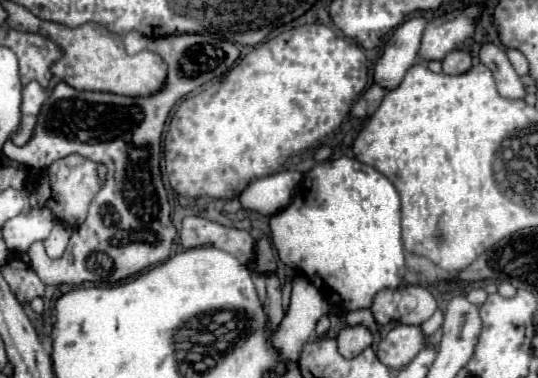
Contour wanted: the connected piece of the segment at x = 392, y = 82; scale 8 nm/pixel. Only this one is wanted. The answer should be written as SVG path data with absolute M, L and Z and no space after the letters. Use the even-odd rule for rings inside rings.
M417 16L403 22L393 32L393 36L385 44L381 58L375 64L373 84L385 90L395 90L403 82L407 70L417 64L417 50L419 50L423 28L425 28L425 20Z

